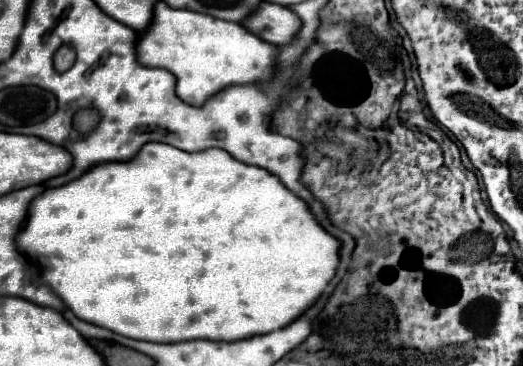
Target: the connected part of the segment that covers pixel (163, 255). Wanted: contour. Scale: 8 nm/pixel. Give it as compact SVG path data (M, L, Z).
M149 142L139 150L139 154L131 162L109 162L103 166L95 166L65 186L45 190L35 202L31 202L31 210L27 214L25 230L19 232L19 250L29 254L41 266L41 278L63 298L65 306L85 322L103 326L121 336L133 340L147 342L185 342L185 340L213 340L213 342L237 342L261 334L269 334L273 330L285 328L303 316L325 292L333 276L339 268L339 248L341 242L331 236L313 216L309 206L291 190L287 190L277 176L267 170L259 170L257 166L247 166L225 150L205 150L205 152L183 152L179 148Z

